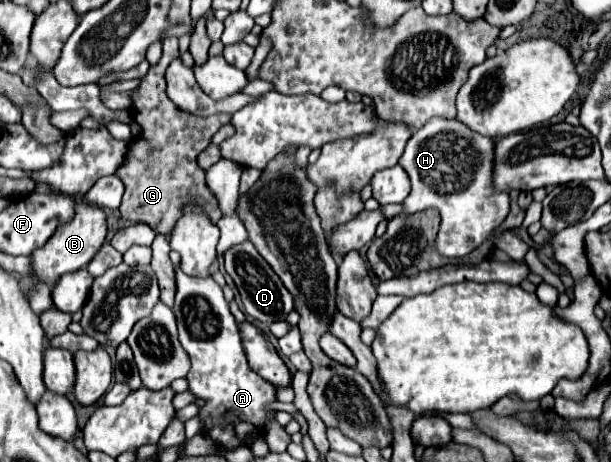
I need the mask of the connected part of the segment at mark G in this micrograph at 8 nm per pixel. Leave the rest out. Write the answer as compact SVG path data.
M168 37L162 42L162 49L160 61L148 69L148 75L142 79L130 109L134 119L140 117L138 123L144 131L130 144L124 165L116 171L116 175L126 185L120 205L122 219L130 223L148 223L156 233L168 235L188 203L198 203L214 223L222 217L218 199L208 189L206 173L198 167L196 157L210 145L212 135L222 125L230 123L232 115L216 113L212 117L196 117L176 107L166 95L164 69L178 55L178 39Z

